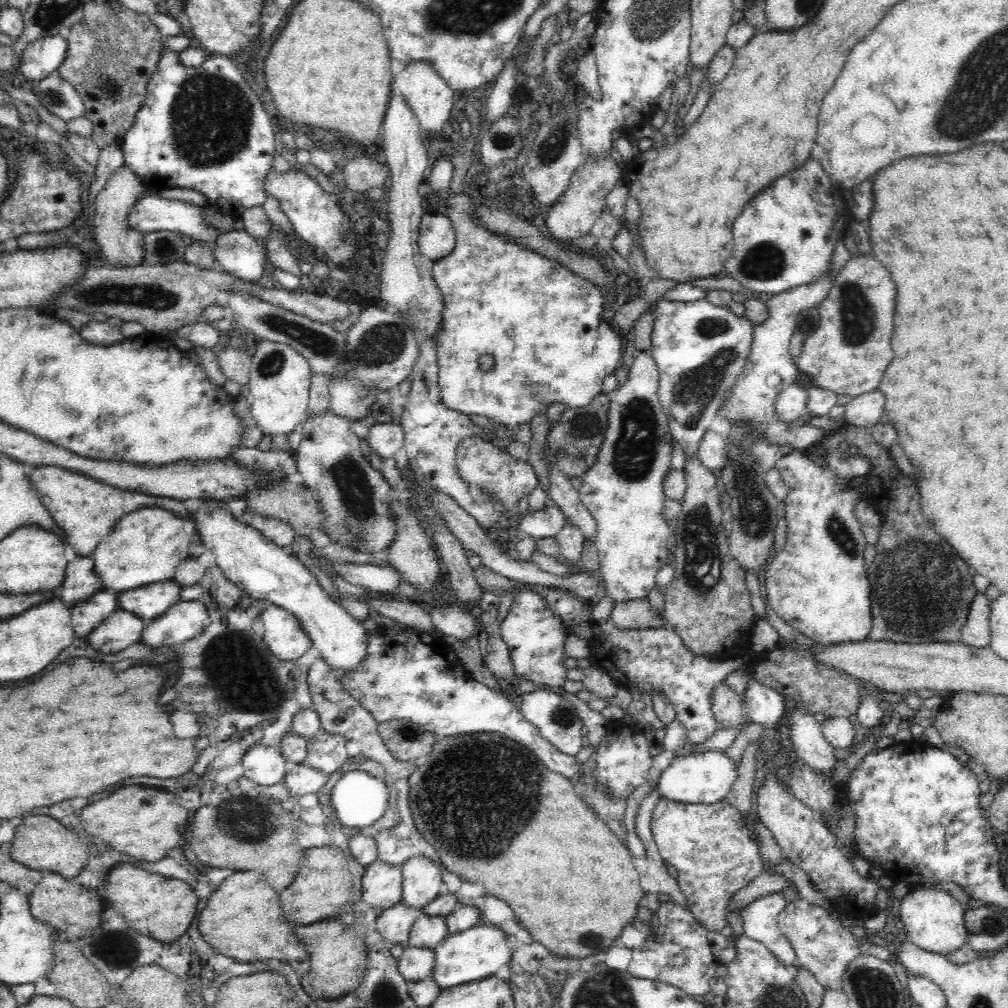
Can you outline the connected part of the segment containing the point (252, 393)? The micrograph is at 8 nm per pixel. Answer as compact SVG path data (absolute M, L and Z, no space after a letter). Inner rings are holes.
M259 339L255 349L246 388L252 420L263 436L288 435L306 419L311 377L308 363L287 344Z

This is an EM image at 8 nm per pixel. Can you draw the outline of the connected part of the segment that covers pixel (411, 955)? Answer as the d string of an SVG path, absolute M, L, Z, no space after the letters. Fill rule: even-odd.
M406 946L398 958L400 976L406 981L418 982L431 976L434 952L430 949Z

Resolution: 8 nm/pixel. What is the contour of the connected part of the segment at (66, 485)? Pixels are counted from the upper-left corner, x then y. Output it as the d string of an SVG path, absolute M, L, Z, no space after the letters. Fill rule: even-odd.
M35 467L29 474L29 480L46 511L61 530L64 542L76 552L78 557L86 557L88 552L96 550L98 543L106 534L110 534L110 530L120 516L140 508L156 507L168 510L183 520L193 521L193 515L204 503L203 499L176 500L142 492L125 491L62 467Z

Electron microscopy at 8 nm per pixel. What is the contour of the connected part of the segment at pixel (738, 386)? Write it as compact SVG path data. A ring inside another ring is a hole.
M826 273L812 284L794 288L778 295L764 297L764 303L768 307L766 320L761 322L754 329L754 344L748 364L744 372L738 376L738 382L730 390L730 396L724 400L722 408L729 408L729 422L744 424L746 420L756 420L748 422L752 428L763 428L767 432L770 440L782 444L792 444L795 449L812 449L823 440L822 431L809 425L793 425L782 422L775 413L774 401L777 394L784 388L798 382L801 374L795 364L795 358L789 353L789 342L795 330L795 318L800 310L815 307L821 300L826 298L833 278L828 279Z

